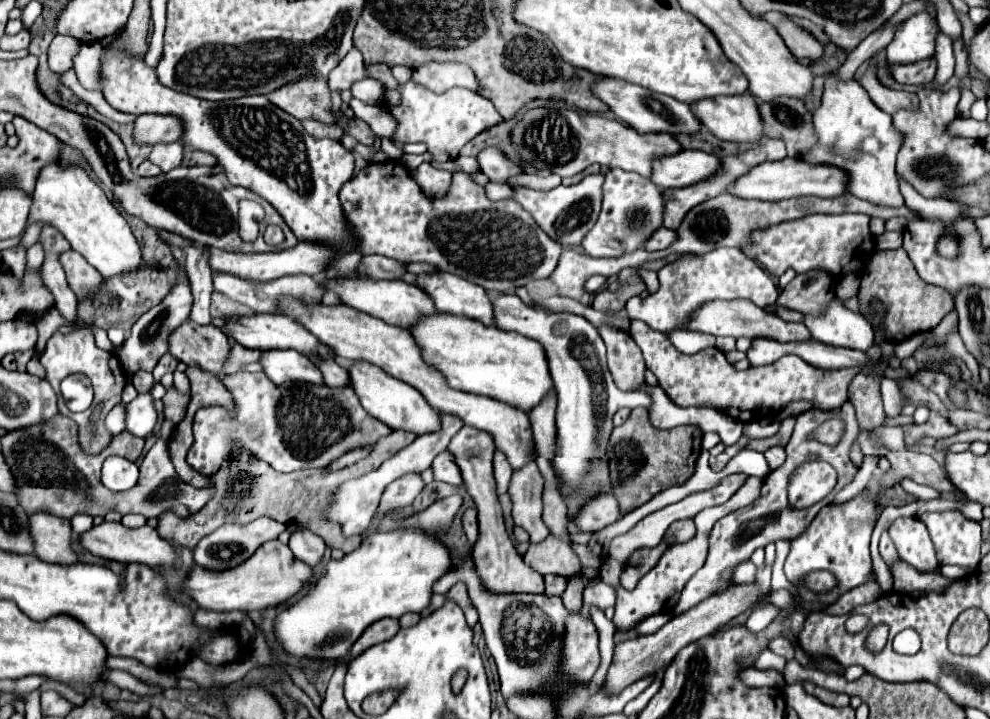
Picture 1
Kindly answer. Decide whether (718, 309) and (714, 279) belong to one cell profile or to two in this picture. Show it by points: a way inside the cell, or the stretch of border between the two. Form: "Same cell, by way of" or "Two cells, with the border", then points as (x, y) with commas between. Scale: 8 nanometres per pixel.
Two cells, with the border (687, 328), (692, 323), (697, 310), (700, 310), (701, 306), (705, 305), (705, 302), (713, 300), (747, 299), (764, 309)

